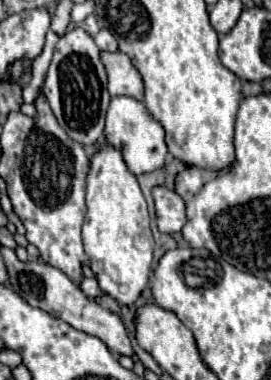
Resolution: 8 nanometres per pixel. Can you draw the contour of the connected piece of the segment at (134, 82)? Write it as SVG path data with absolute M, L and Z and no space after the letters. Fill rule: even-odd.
M117 51L117 53L101 53L101 59L109 75L109 95L111 97L123 95L143 101L143 79L139 71L131 65L129 57Z

